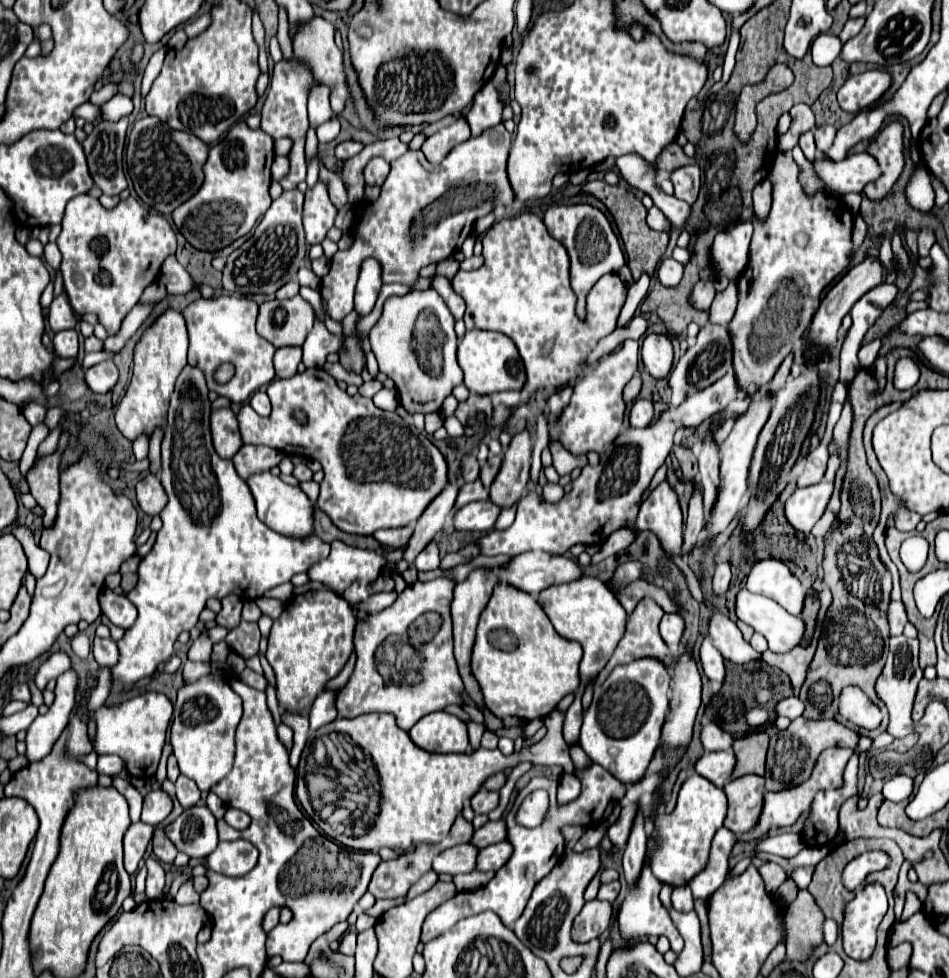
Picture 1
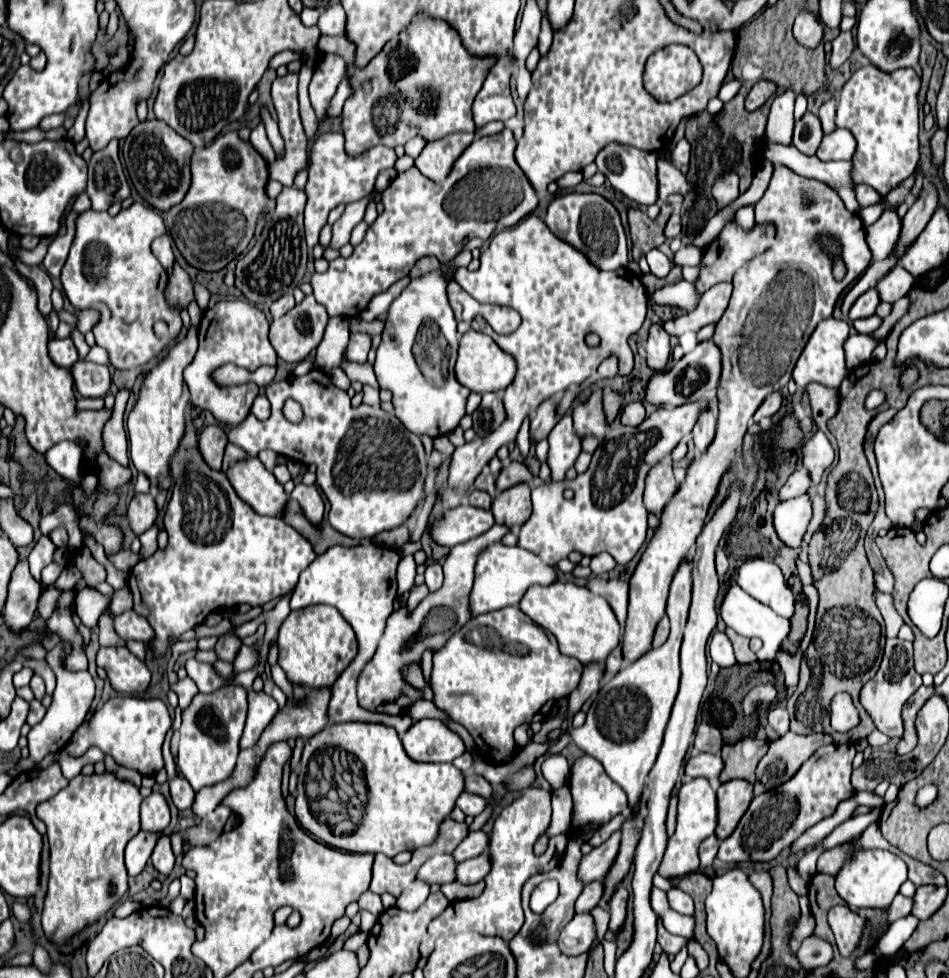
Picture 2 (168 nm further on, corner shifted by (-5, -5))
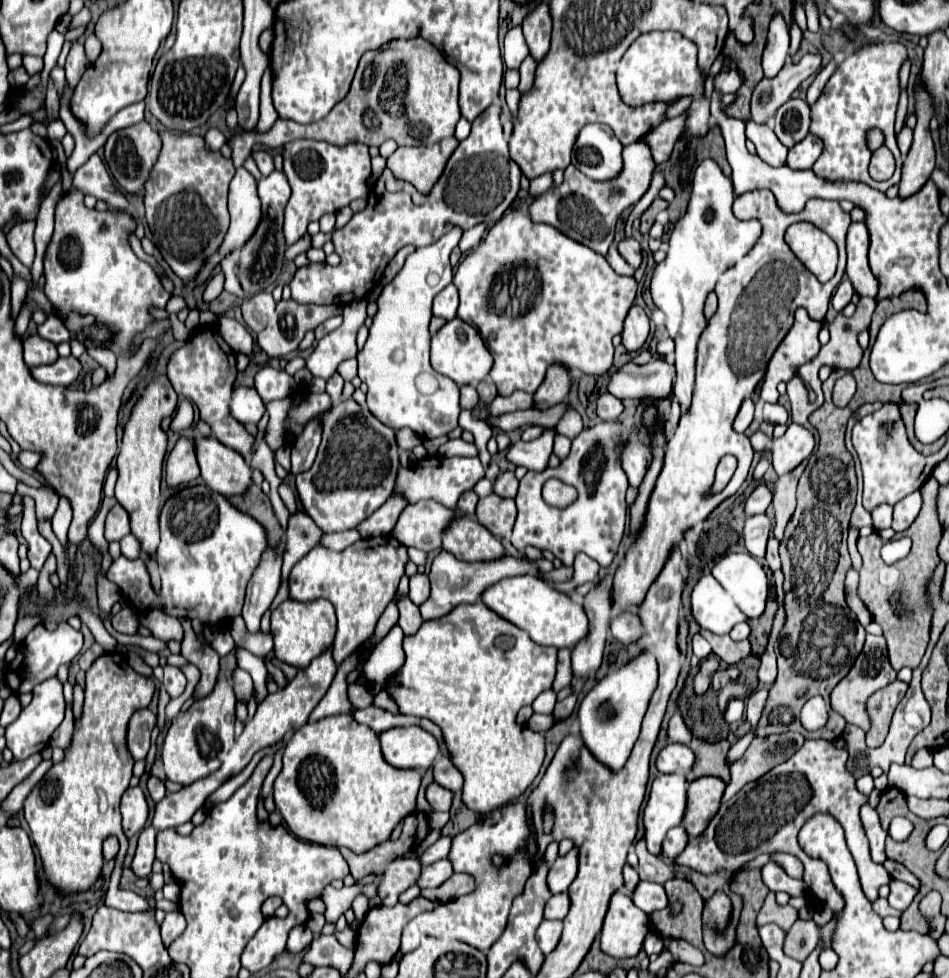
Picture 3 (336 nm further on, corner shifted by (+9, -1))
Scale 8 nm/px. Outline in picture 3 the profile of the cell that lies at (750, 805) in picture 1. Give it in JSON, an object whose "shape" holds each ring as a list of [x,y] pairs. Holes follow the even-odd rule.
{"shape":[[[705,776],[689,784],[685,830],[689,832],[691,838],[699,836],[707,828],[711,818],[717,814],[725,786],[727,784],[721,778],[713,778],[713,776]]]}

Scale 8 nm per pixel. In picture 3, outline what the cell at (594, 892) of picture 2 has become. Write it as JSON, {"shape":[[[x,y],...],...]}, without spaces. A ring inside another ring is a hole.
{"shape":[[[561,892],[561,894],[553,894],[549,904],[545,906],[545,918],[549,920],[563,920],[569,912],[569,894]]]}

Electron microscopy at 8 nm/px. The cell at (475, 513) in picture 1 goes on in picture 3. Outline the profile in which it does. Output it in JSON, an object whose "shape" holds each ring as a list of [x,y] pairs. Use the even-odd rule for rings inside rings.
{"shape":[[[423,500],[417,504],[409,504],[395,524],[393,536],[405,544],[415,546],[419,550],[439,550],[443,534],[457,518],[457,510],[445,508],[435,500]]]}

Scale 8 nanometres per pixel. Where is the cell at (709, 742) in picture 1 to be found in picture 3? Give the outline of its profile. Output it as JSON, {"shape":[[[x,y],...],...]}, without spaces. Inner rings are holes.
{"shape":[[[675,714],[671,720],[669,720],[669,730],[667,730],[667,736],[671,742],[679,742],[679,744],[689,744],[693,740],[693,734],[691,730],[687,728],[685,720],[681,714]]]}

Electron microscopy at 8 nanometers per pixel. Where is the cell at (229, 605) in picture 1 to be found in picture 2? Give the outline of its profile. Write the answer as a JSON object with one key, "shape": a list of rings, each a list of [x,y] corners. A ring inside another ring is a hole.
{"shape":[[[229,632],[229,634],[219,636],[219,642],[215,644],[213,650],[215,650],[215,654],[217,654],[219,660],[233,662],[235,656],[237,656],[237,652],[239,652],[239,648],[241,648],[241,640]]]}

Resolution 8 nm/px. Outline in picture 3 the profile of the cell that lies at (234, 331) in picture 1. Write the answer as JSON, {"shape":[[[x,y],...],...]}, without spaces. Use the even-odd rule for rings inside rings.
{"shape":[[[195,326],[193,332],[189,334],[187,342],[177,348],[167,364],[167,376],[175,388],[175,392],[187,400],[191,400],[201,414],[201,420],[207,422],[213,430],[213,436],[229,446],[241,452],[245,458],[253,454],[255,448],[255,438],[249,436],[243,428],[241,422],[237,422],[231,412],[231,396],[237,380],[237,366],[235,366],[235,350],[223,340],[223,334],[219,332],[217,326]]]}

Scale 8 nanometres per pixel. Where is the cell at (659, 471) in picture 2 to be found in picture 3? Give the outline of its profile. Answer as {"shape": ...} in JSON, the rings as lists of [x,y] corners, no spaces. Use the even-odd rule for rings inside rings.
{"shape":[[[629,440],[629,444],[625,444],[621,454],[621,466],[629,478],[629,486],[633,488],[641,486],[641,480],[645,478],[651,460],[653,460],[653,452],[647,444],[639,440]]]}

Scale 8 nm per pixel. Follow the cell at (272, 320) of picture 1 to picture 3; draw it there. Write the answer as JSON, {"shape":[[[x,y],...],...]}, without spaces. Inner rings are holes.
{"shape":[[[293,298],[281,300],[277,302],[277,310],[271,314],[267,326],[259,332],[257,344],[271,358],[285,356],[297,350],[309,330],[315,330],[321,322],[335,314],[341,314],[341,308],[297,304]]]}

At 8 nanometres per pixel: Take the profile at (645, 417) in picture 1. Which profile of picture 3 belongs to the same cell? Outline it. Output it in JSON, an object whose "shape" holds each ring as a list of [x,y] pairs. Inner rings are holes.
{"shape":[[[601,394],[597,400],[597,416],[601,420],[617,420],[623,412],[623,404],[613,394]]]}

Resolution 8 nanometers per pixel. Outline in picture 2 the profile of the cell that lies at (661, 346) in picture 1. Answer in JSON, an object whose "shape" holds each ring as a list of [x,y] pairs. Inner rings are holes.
{"shape":[[[651,324],[649,328],[649,338],[645,344],[645,358],[647,366],[653,368],[655,372],[665,370],[669,358],[671,358],[671,348],[669,348],[669,334],[661,324]]]}

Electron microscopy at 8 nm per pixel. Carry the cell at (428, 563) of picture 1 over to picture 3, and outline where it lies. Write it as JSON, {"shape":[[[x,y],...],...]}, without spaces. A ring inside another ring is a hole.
{"shape":[[[413,574],[409,578],[409,598],[419,606],[429,596],[429,578],[427,574]]]}

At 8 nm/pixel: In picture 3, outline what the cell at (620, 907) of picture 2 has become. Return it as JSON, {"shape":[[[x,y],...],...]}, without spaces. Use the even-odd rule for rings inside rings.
{"shape":[[[617,890],[611,896],[601,928],[601,950],[617,960],[635,956],[647,930],[645,912],[641,912],[623,890]]]}

